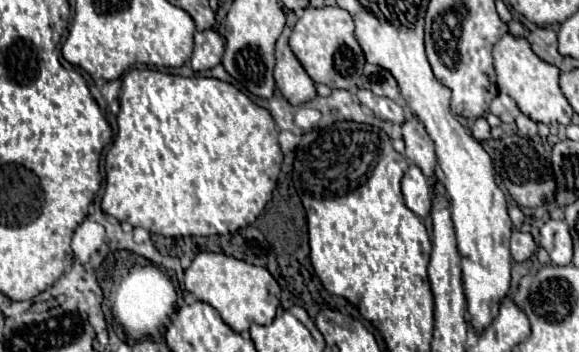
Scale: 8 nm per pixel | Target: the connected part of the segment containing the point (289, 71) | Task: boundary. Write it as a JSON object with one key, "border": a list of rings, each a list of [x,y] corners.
{"border":[[[285,26],[275,44],[275,82],[281,94],[289,100],[289,104],[297,106],[315,98],[317,92],[311,76],[305,72],[305,68],[289,48],[289,34],[291,28]]]}

